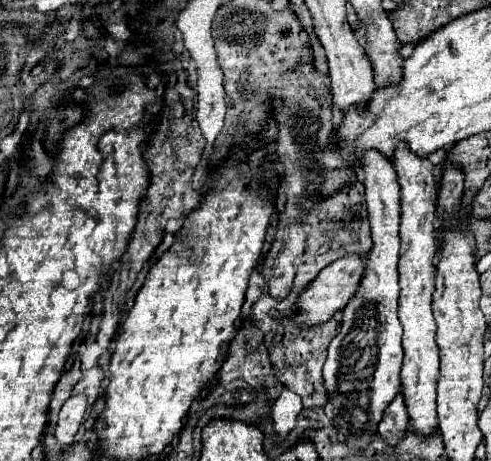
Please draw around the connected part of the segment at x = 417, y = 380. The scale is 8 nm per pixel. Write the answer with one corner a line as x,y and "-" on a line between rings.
400,143
392,155
394,169
398,173
398,185
400,185
400,201
402,201
402,223
400,223
400,263
398,263
398,273
400,273
400,303
398,303
398,315
400,323
404,327
404,337
402,337
402,347
404,347
404,361
402,361
402,393
404,401
408,407
408,415
412,419
412,425
416,431
432,431
438,427
436,419
436,385
438,385
438,375
440,375
440,357
438,357
438,345
436,345
436,323
432,317
432,293
434,293
434,259
438,253
436,241
434,241
434,223
436,223
436,179
434,179
434,165
430,163
428,157
420,157
408,149
408,143

